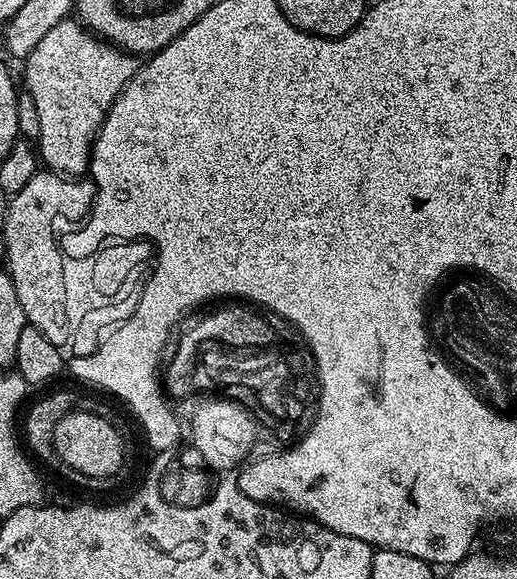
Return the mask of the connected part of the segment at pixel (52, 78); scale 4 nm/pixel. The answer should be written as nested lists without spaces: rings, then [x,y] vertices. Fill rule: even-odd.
[[[83,29],[78,30],[71,36],[59,35],[60,33],[55,31],[45,33],[45,38],[37,44],[37,49],[33,49],[33,53],[29,53],[25,60],[25,91],[31,95],[37,107],[37,121],[41,125],[37,154],[46,170],[68,177],[83,177],[88,174],[91,165],[91,145],[95,142],[99,126],[105,121],[107,110],[111,108],[113,101],[137,70],[136,56],[112,49],[106,42],[97,41],[94,34]]]

